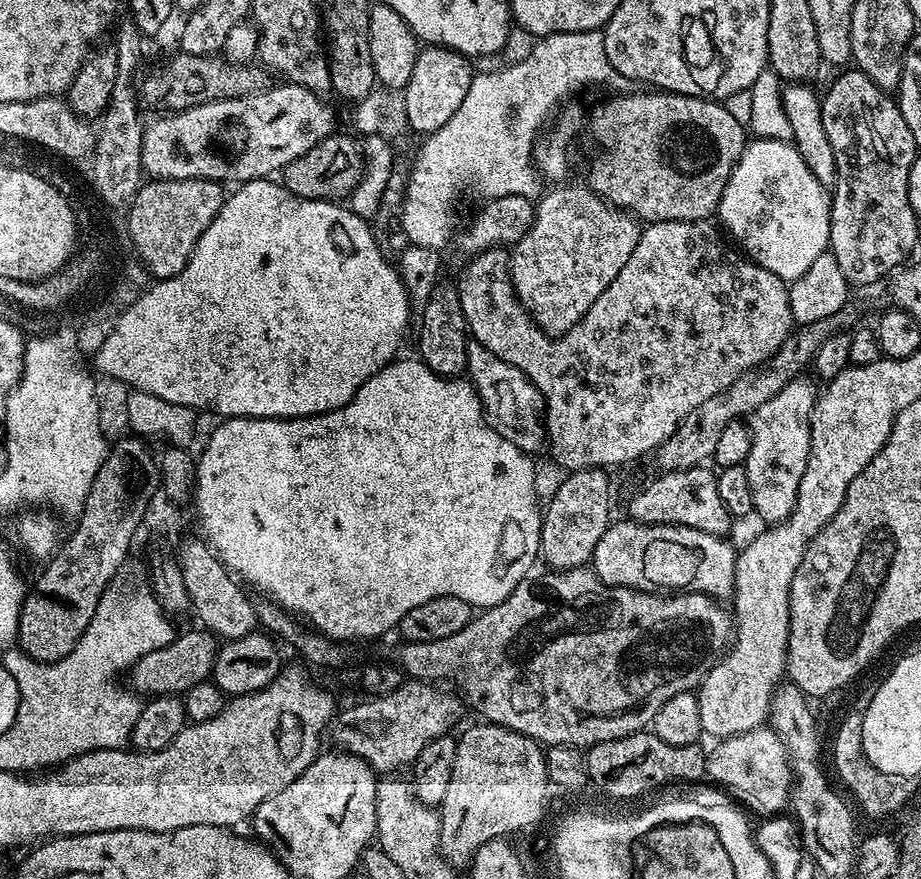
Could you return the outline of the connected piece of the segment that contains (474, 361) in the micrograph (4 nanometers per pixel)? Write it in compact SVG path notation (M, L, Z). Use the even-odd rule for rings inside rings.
M469 339L467 379L471 380L480 395L484 407L484 415L488 417L489 424L496 429L502 438L514 442L522 451L536 454L539 448L546 444L546 424L542 419L542 412L532 404L544 404L544 396L529 380L527 374L518 370L518 366L510 366L510 362L502 362L498 354L486 350L477 340Z

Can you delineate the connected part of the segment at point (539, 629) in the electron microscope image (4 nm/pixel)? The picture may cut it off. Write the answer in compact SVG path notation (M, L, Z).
M587 567L566 568L563 570L545 571L545 576L523 580L505 600L495 604L493 608L483 609L469 624L458 634L450 634L450 638L438 638L434 642L401 643L397 650L395 663L405 677L416 682L444 682L440 680L453 680L455 687L462 693L463 699L468 700L474 707L480 708L485 721L490 724L501 724L515 732L536 741L541 746L565 744L581 750L587 750L594 744L610 742L614 738L629 736L635 732L643 732L652 723L652 719L674 698L674 694L691 692L699 689L700 681L711 668L713 668L724 655L730 637L734 632L734 620L723 608L719 599L707 596L701 592L677 592L675 594L657 594L656 592L639 592L637 588L619 588L602 582L596 573Z

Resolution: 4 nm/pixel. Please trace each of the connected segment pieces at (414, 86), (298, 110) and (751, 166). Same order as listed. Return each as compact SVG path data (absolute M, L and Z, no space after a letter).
M421 47L414 62L414 74L410 74L410 82L402 90L404 116L414 131L434 133L457 113L474 75L474 68L468 64L469 57L449 48Z
M287 82L269 86L263 92L218 102L206 102L184 112L173 112L169 120L156 120L144 129L141 144L141 166L154 180L263 180L283 173L290 162L302 158L306 150L314 150L336 128L336 112L319 92L311 92L300 84Z
M756 138L745 147L743 154L740 155L740 161L734 166L724 187L718 209L719 216L719 223L726 232L728 227L727 235L733 241L737 240L735 243L743 249L747 259L753 260L755 264L761 264L766 270L770 270L770 274L778 274L778 278L785 282L802 278L807 268L818 259L818 254L829 251L829 193L818 182L818 178L814 178L810 166L802 162L802 154L798 154L796 147L786 140Z

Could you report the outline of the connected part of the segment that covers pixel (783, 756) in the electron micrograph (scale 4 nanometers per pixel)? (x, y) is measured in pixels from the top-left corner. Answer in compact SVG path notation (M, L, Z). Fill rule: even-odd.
M761 726L737 736L729 736L717 744L720 745L713 752L707 753L706 776L709 781L717 780L722 787L736 792L737 798L741 800L739 803L749 813L757 812L757 817L760 818L783 813L789 807L792 767L778 734L771 727Z

